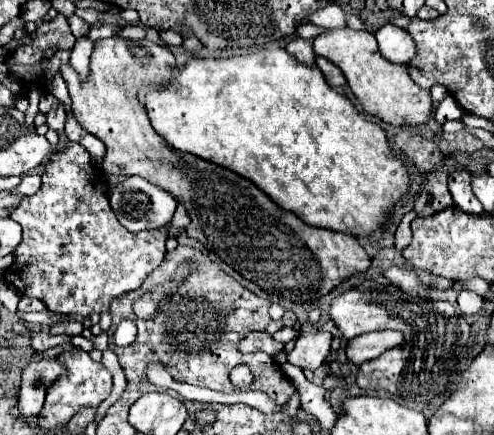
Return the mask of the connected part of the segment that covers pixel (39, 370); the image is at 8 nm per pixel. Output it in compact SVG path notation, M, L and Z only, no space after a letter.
M47 357L41 361L29 361L29 365L23 369L23 381L21 391L17 397L17 407L21 417L35 417L39 415L47 387L65 373L65 367L55 359Z

